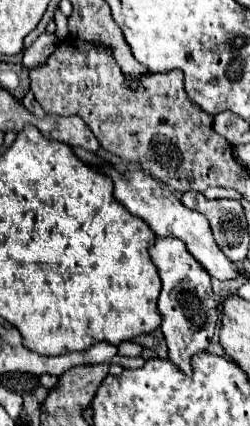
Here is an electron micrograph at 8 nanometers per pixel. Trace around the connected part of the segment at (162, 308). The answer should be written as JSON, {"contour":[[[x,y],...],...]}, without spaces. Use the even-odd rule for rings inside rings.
{"contour":[[[155,237],[153,247],[149,247],[149,255],[159,269],[163,287],[157,301],[157,311],[161,315],[161,329],[167,341],[169,355],[167,359],[177,365],[185,375],[191,373],[191,359],[197,353],[207,351],[207,345],[215,333],[215,325],[219,319],[217,303],[213,299],[211,277],[205,267],[187,251],[185,243],[177,237]]]}

